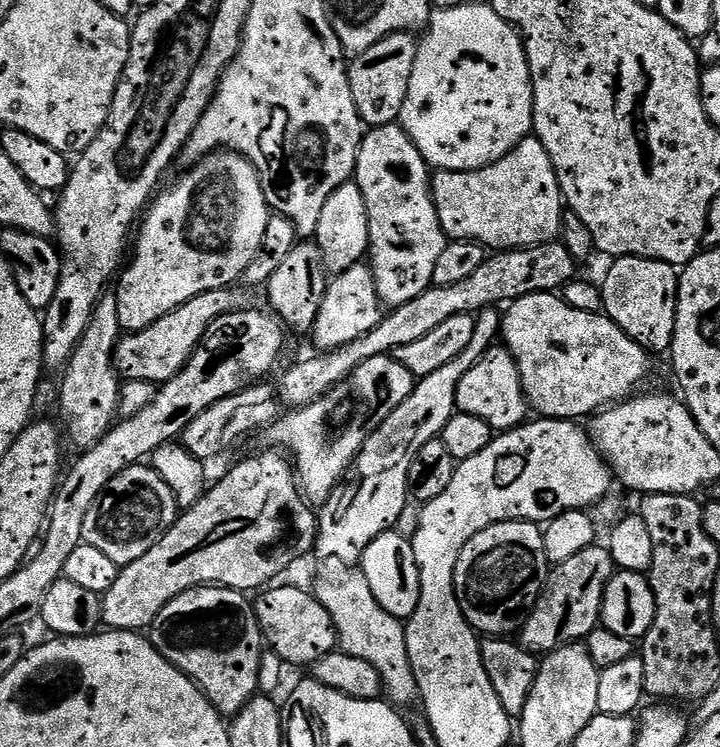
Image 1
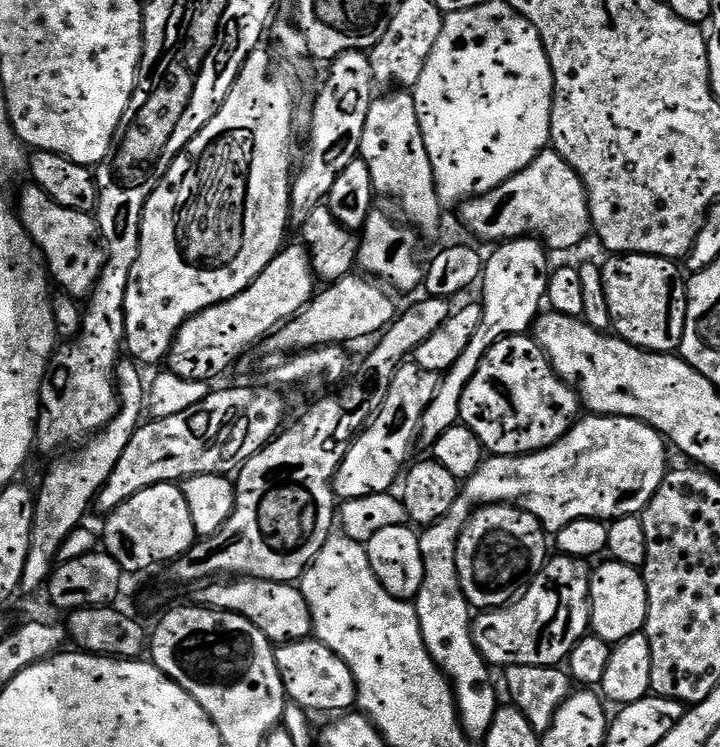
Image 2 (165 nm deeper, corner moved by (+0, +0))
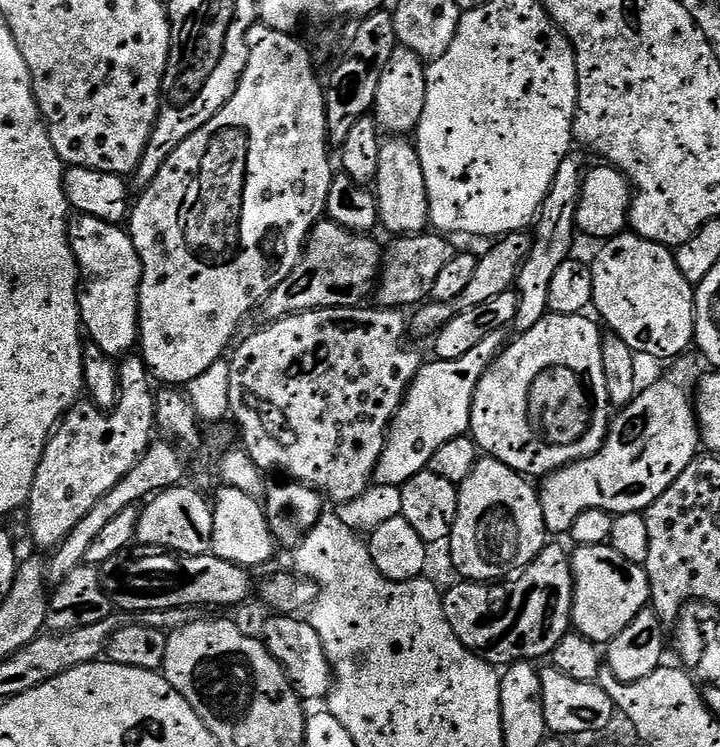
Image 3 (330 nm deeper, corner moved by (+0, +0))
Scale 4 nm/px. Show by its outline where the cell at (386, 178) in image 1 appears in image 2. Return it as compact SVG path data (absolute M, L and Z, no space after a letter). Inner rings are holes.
M392 90L380 95L373 99L370 114L366 114L366 130L362 130L359 159L364 160L370 170L373 193L380 195L381 192L397 200L404 211L403 219L421 237L427 238L440 228L442 205L436 193L430 154L426 154L426 142L422 142L418 110L411 91Z

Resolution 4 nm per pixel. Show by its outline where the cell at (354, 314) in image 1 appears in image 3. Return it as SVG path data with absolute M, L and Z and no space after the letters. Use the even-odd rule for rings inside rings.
M394 136L381 143L374 193L379 223L383 227L388 227L395 234L419 234L429 227L430 202L426 194L426 174L422 174L422 162L411 139Z

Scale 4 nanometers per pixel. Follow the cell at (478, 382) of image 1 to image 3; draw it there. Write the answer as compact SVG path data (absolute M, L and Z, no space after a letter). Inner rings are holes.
M554 312L540 319L538 326L530 326L530 330L519 333L515 337L517 340L513 344L511 341L501 351L494 363L486 370L486 374L482 374L482 378L478 382L478 390L474 390L474 402L470 410L470 435L484 456L494 457L498 462L510 466L510 470L520 473L525 478L543 478L552 472L557 472L560 468L565 468L568 464L593 456L604 445L610 423L610 405L606 394L606 366L602 362L604 336L602 328L600 332L599 327L601 328L601 325L591 315L563 316Z

